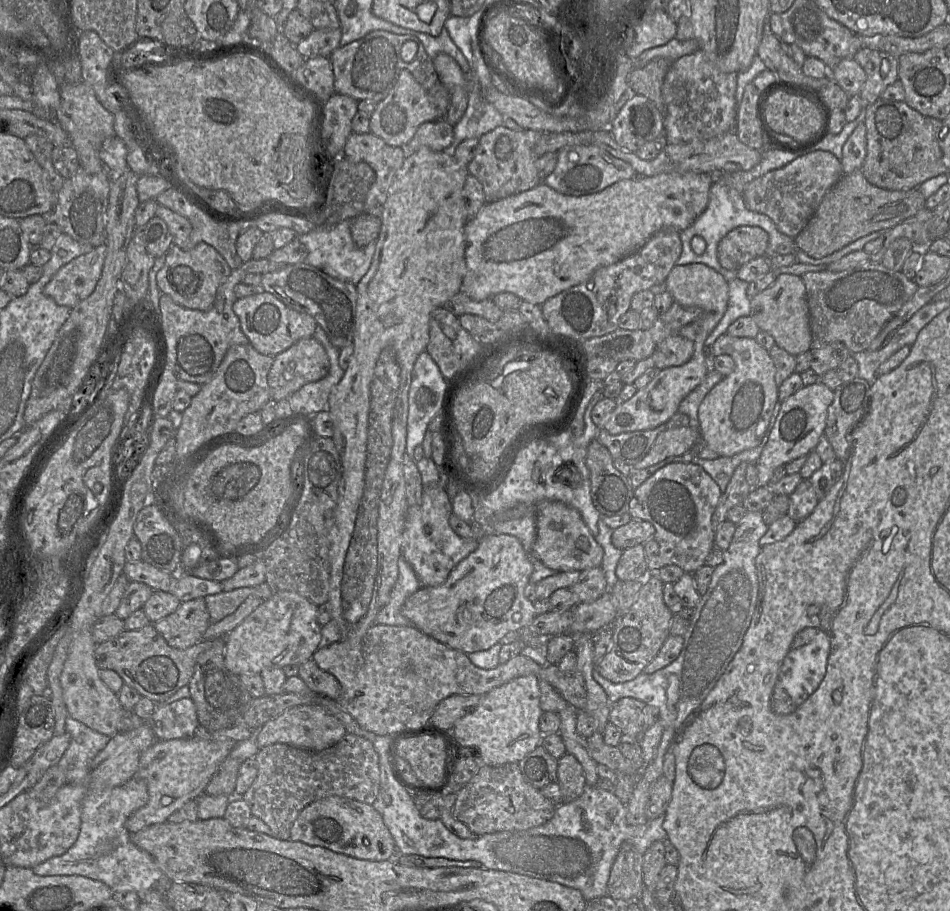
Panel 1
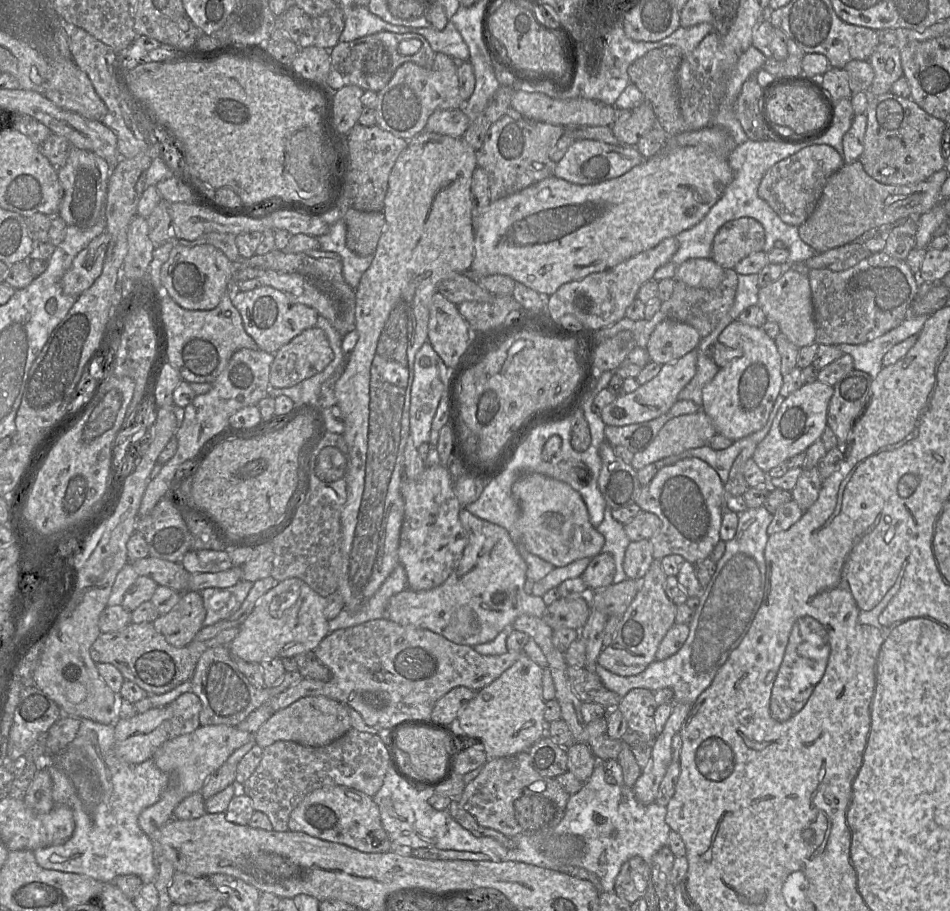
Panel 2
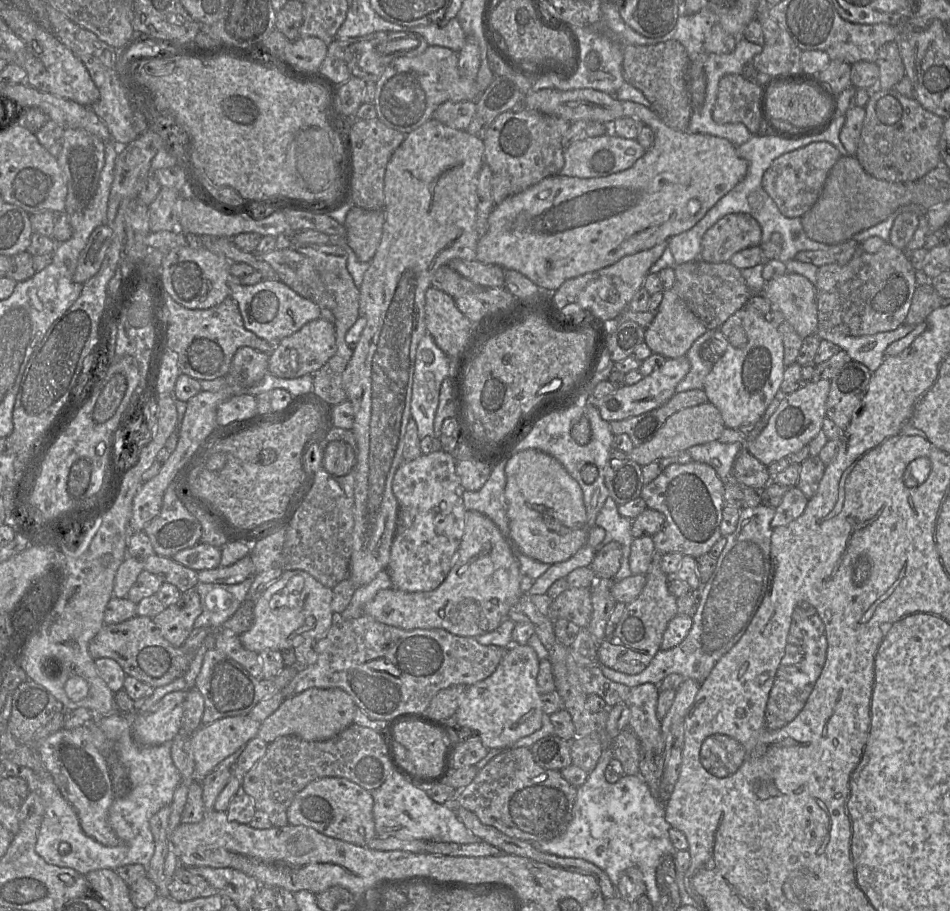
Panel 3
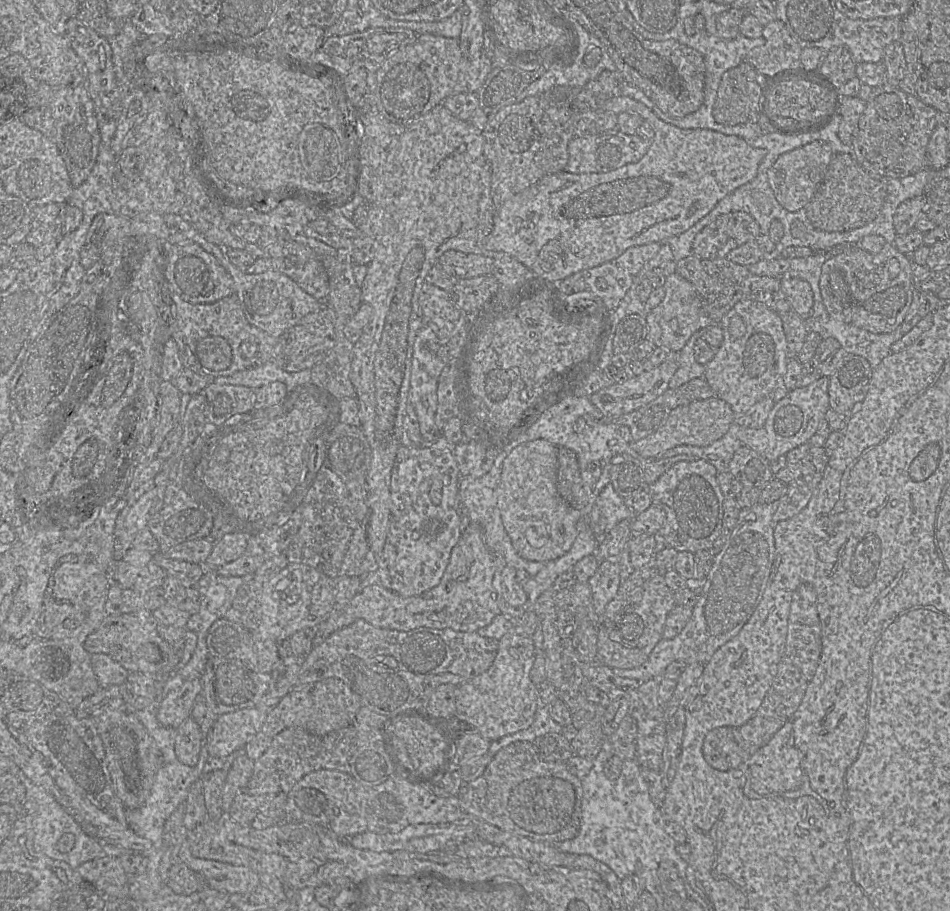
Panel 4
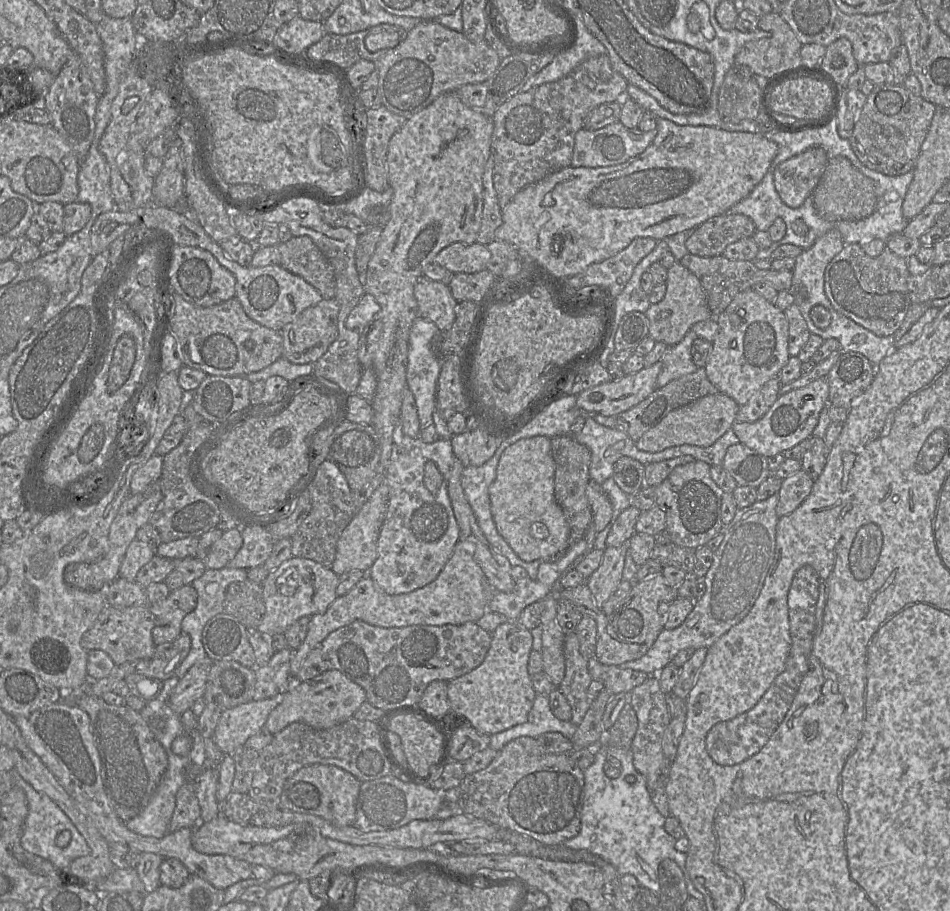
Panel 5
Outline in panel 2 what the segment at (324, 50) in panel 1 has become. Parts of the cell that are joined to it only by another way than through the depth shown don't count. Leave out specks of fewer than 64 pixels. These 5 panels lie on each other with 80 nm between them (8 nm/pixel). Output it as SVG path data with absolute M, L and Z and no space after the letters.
M338 6L328 13L311 19L311 26L297 43L300 49L310 46L331 50L339 43L344 29L344 14Z

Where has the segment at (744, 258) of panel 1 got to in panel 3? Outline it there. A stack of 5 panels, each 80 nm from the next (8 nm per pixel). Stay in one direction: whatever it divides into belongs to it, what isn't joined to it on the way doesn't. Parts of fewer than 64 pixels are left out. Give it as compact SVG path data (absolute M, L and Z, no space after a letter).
M727 214L704 233L699 259L709 263L729 262L738 251L759 246L761 234L759 223L749 214Z

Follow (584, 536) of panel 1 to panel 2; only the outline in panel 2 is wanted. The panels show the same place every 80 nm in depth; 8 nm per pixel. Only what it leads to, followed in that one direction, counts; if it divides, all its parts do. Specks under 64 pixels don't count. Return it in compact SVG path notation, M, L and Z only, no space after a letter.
M540 473L521 474L512 486L512 494L520 508L519 530L528 552L554 567L564 567L578 559L590 558L602 552L604 536L591 524L587 506L578 491L569 484Z

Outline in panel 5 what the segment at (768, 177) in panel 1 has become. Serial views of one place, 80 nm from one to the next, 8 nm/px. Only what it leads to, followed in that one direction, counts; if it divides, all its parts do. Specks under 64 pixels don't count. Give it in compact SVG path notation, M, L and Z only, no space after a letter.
M813 147L780 163L774 171L774 184L782 201L799 208L813 194L828 161L822 147Z

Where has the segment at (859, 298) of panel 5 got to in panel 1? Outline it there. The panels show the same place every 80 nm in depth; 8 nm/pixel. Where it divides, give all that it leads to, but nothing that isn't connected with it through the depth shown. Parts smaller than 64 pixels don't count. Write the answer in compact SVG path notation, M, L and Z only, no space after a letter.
M881 262L866 263L839 272L807 272L801 276L807 293L812 334L812 348L828 343L841 342L851 353L869 349L872 341L880 334L885 325L911 299L918 289L914 280L907 278L902 271L886 268Z

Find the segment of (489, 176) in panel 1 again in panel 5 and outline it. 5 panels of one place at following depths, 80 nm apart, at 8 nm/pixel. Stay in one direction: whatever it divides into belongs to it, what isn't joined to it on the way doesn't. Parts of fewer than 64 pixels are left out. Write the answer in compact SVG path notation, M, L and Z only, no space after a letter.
M607 54L585 59L565 77L520 92L503 103L492 116L494 130L494 187L502 209L521 189L571 166L575 135L584 127L586 116L596 107L619 101L628 82L611 66Z

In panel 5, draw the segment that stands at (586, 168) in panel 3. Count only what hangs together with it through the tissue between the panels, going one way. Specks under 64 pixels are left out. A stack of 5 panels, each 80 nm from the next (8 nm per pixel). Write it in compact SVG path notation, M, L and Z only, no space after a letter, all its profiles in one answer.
M620 121L598 130L580 129L575 135L573 167L606 167L626 162L644 152L657 136L657 129L642 131L639 128L627 128Z

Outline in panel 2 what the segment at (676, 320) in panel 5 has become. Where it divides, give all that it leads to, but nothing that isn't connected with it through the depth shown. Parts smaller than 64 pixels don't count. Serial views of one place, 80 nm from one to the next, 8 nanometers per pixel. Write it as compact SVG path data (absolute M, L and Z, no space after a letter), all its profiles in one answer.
M667 319L655 327L646 349L651 361L664 365L696 349L700 340L699 332L691 325Z

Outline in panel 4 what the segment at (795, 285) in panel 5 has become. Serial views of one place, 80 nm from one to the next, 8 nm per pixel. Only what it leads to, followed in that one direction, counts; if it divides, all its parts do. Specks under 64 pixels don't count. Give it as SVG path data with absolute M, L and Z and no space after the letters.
M815 252L812 256L790 260L788 275L807 281L813 292L813 308L817 303L823 303L820 292L820 276L823 264L830 258L830 252Z

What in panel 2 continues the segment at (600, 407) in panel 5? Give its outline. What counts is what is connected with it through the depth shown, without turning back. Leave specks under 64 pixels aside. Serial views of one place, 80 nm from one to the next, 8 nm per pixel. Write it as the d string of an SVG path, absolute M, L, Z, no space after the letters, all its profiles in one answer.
M697 348L688 352L676 362L662 365L661 371L653 379L640 385L632 393L616 397L615 401L605 406L601 419L606 426L626 426L655 419L669 409L678 400L680 391L692 380L697 369Z

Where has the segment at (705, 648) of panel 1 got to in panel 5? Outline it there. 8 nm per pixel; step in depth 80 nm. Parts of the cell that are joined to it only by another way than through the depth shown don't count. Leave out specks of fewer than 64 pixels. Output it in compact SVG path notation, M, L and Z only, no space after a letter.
M779 492L737 510L733 520L728 525L723 525L723 541L713 553L712 565L703 578L705 593L700 599L694 600L693 610L677 628L664 628L644 656L622 663L620 668L657 676L679 651L686 648L709 648L746 617L759 597L774 562L778 502Z

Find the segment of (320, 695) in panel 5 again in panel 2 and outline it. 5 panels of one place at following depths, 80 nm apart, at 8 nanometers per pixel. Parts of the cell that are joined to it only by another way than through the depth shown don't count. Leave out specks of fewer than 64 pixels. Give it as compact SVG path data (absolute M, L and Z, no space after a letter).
M307 696L276 711L254 734L257 745L263 749L276 741L293 741L305 746L325 746L346 734L351 727L348 705L325 696Z

